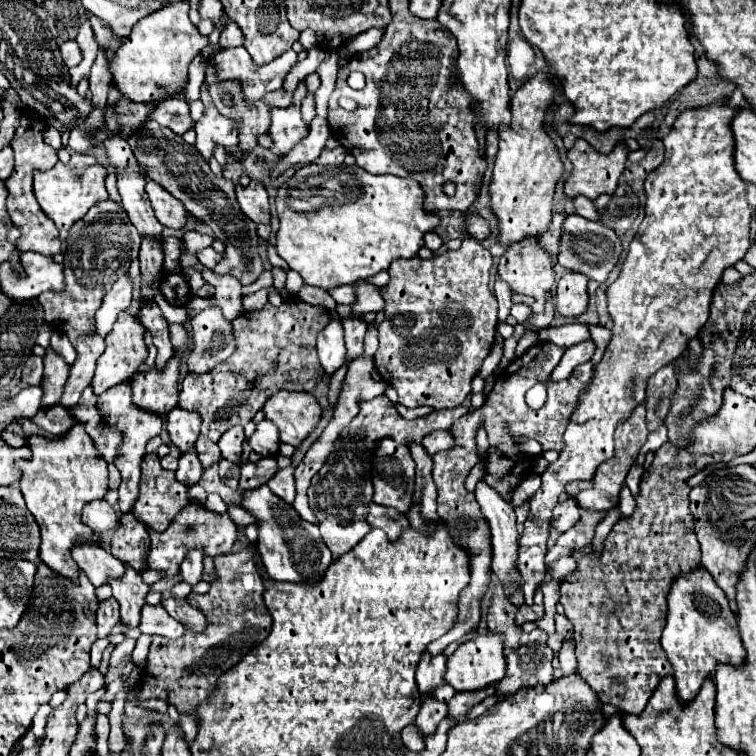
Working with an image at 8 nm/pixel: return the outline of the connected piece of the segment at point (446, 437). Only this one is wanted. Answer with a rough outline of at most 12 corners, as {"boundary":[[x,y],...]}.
{"boundary":[[450,430],[432,432],[422,440],[430,456],[454,448]]}

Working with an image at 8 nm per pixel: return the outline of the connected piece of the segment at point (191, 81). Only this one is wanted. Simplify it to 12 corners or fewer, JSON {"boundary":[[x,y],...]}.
{"boundary":[[199,54],[188,69],[186,98],[199,99],[206,62]]}

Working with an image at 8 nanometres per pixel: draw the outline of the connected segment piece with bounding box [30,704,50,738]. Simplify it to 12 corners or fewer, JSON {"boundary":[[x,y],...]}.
{"boundary":[[42,706],[34,720],[30,732],[38,738],[44,734],[46,716],[50,714],[50,706]]}

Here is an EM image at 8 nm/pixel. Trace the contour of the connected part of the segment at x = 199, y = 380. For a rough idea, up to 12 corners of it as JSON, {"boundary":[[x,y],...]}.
{"boundary":[[288,298],[230,322],[236,352],[188,372],[180,408],[202,414],[194,446],[246,426],[272,392],[322,382],[326,308]]}

